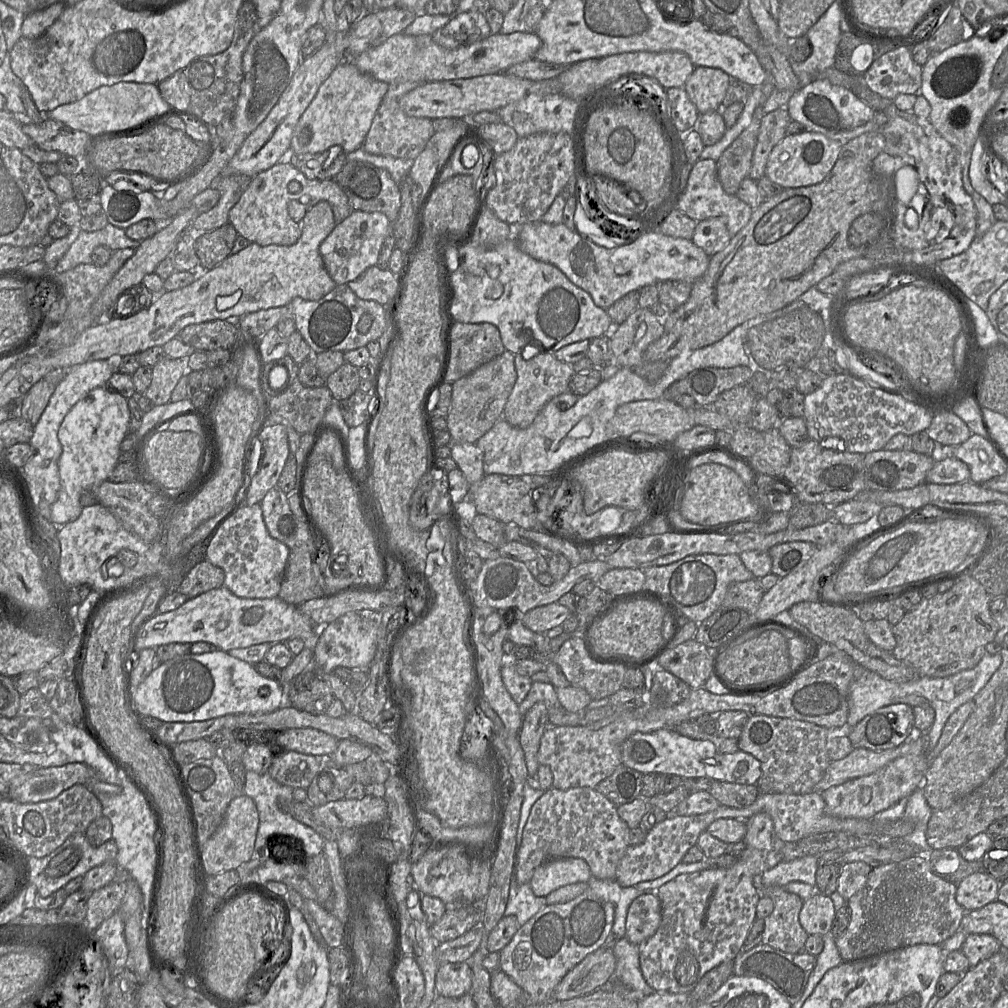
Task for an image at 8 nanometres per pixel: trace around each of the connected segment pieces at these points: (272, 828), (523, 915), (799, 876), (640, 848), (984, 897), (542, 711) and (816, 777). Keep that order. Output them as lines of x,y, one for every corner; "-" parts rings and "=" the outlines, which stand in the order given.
246,771
246,782
243,788
243,793
253,799
259,814
259,826
255,841
255,851
259,852
267,844
270,837
272,839
294,837
302,840
308,857
323,852
325,840
312,828
282,812
278,807
278,799
286,799
288,802
294,801
293,791
293,788
282,785
274,780
269,772
258,774
253,771
=
513,877
504,917
515,916
519,924
523,925
545,905
548,905
546,897
536,896
530,883
516,883
=
805,856
792,861
783,861
762,875
754,877
754,886
761,895
764,886
786,884
799,881
811,886
817,886
816,872
819,868
818,856
=
719,806
714,811
692,816
668,815
662,822
656,824
646,836
645,841
639,845
629,845
624,856
620,860
616,878
621,886
635,886
640,882
659,878
676,865
682,862
687,851
697,844
702,832
714,821
722,818
742,818
746,814
746,808
730,808
=
973,873
957,884
956,900
966,912
978,910
997,900
1000,885
989,874
=
536,703
523,716
519,741
524,752
529,777
537,778
540,765
537,757
540,740
544,731
550,726
554,725
550,725
548,721
548,709
544,703
=
755,714
749,716
738,747
761,763
762,775
756,784
759,794
803,795
816,791
831,763
827,754
830,737
829,729
812,722

